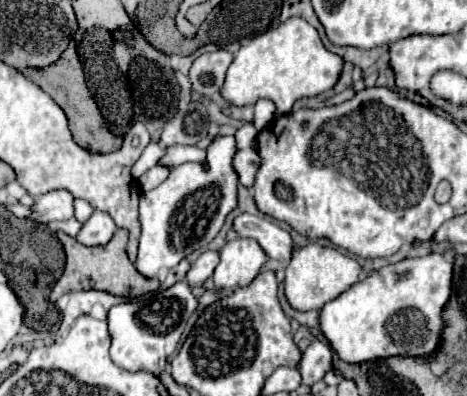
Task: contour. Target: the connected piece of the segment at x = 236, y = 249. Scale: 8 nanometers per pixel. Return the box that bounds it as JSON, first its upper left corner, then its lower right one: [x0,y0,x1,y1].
[214,238,266,290]

